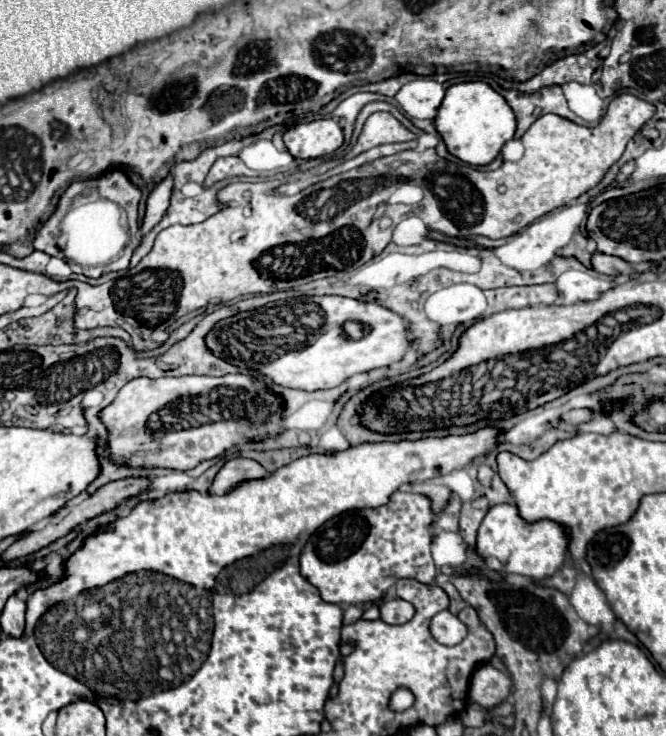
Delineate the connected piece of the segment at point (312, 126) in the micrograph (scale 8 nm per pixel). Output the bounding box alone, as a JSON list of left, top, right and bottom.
[284,118,344,158]

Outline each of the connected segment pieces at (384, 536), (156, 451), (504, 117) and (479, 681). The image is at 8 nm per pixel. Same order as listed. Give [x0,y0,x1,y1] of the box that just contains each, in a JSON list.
[[300,490,438,604],[100,374,284,470],[434,82,516,166],[468,664,512,710]]

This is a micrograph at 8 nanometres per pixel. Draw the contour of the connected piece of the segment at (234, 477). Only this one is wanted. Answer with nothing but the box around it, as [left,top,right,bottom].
[210,458,268,496]

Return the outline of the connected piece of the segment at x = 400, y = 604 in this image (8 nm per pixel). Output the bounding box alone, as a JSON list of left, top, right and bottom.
[380,598,414,624]

